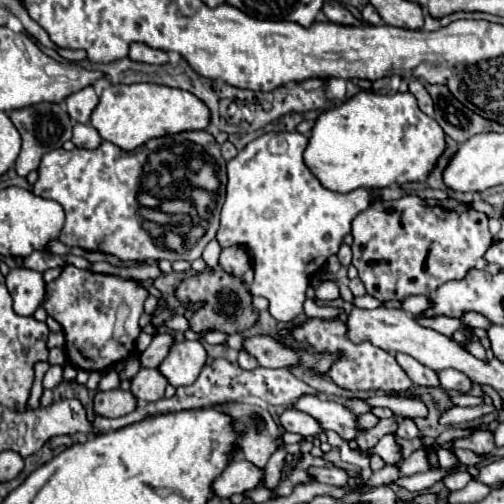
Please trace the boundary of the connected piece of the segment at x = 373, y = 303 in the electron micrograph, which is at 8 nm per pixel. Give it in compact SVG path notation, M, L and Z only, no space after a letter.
M366 294L363 297L355 297L353 304L356 307L362 308L362 309L375 309L375 308L381 307L382 302Z

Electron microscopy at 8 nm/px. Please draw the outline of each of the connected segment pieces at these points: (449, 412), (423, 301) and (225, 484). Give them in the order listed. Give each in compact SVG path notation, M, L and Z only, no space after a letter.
M479 405L479 407L451 407L451 409L445 409L439 417L439 423L441 425L459 425L463 421L473 421L489 411L493 411L495 407L493 405Z
M417 295L417 297L411 297L411 299L403 301L403 309L407 313L411 313L411 315L419 315L425 309L431 309L431 307L433 307L433 303L427 297L423 297L423 295Z
M231 461L227 471L219 475L219 479L213 483L213 491L217 497L231 497L235 493L247 493L257 489L265 481L265 469L255 467L253 463Z

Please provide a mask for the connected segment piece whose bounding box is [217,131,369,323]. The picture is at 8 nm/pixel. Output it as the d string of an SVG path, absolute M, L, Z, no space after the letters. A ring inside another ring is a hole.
M299 131L283 133L283 137L277 137L277 133L265 133L251 141L245 149L239 151L235 159L227 163L227 199L221 209L221 227L217 233L217 241L223 249L243 245L251 253L255 281L249 287L249 293L265 297L269 301L271 317L279 323L291 323L299 313L303 313L305 291L309 287L311 277L323 269L331 255L337 255L343 237L351 231L353 217L369 207L367 189L357 189L341 195L331 189L325 189L319 183L319 179L309 171L303 161L303 151L307 149L307 143L309 139ZM271 139L279 139L285 149L279 153L271 153Z

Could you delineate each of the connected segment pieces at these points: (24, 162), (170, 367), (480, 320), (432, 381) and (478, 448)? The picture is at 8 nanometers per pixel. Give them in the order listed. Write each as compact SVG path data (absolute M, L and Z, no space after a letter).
M39 103L35 107L25 107L23 111L11 111L9 117L11 117L13 125L17 127L17 131L21 133L21 139L23 139L23 147L21 147L21 153L19 153L17 163L15 163L15 171L21 177L27 177L31 171L35 171L41 163L41 157L47 151L59 149L59 147L63 147L65 141L71 139L71 127L73 125L71 125L67 111L61 105Z
M201 341L175 343L167 359L159 365L159 371L163 371L163 375L173 387L191 385L197 379L201 367L205 365L205 359L207 351Z
M465 311L465 313L461 315L461 321L467 323L467 325L471 325L471 327L479 327L479 329L487 329L487 327L491 325L489 319L485 319L483 315L479 315L479 313L475 313L475 311Z
M397 353L397 363L403 367L403 371L409 375L409 379L419 387L439 387L439 377L429 367L423 367L417 359L411 359L409 355Z
M475 427L475 431L469 437L461 437L451 441L455 449L471 449L475 453L491 453L495 449L493 433L487 427Z

